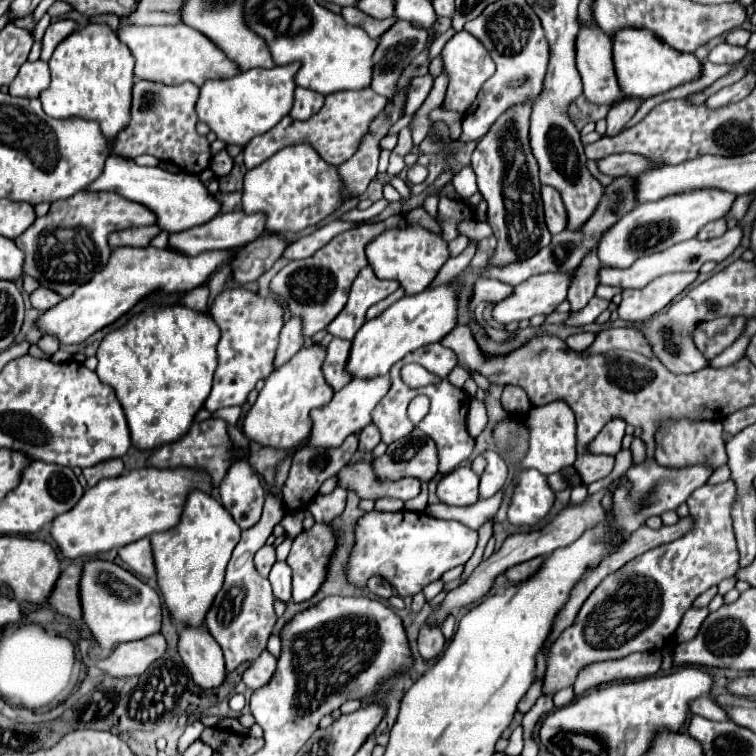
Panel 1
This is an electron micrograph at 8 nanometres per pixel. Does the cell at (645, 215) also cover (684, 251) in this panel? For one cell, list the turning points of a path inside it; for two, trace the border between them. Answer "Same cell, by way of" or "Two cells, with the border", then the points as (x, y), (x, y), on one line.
Two cells, with the border (602, 267), (629, 268), (635, 260), (642, 258), (644, 255), (662, 252), (679, 242), (697, 237)

